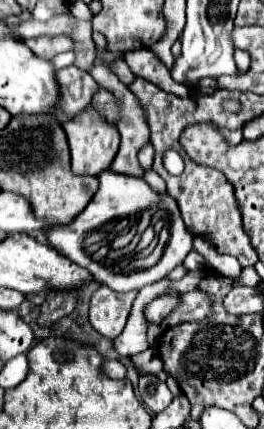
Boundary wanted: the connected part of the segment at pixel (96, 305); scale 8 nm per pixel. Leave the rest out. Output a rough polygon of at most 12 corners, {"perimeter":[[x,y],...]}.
{"perimeter":[[107,286],[91,298],[93,328],[105,338],[127,324],[135,292]]}

